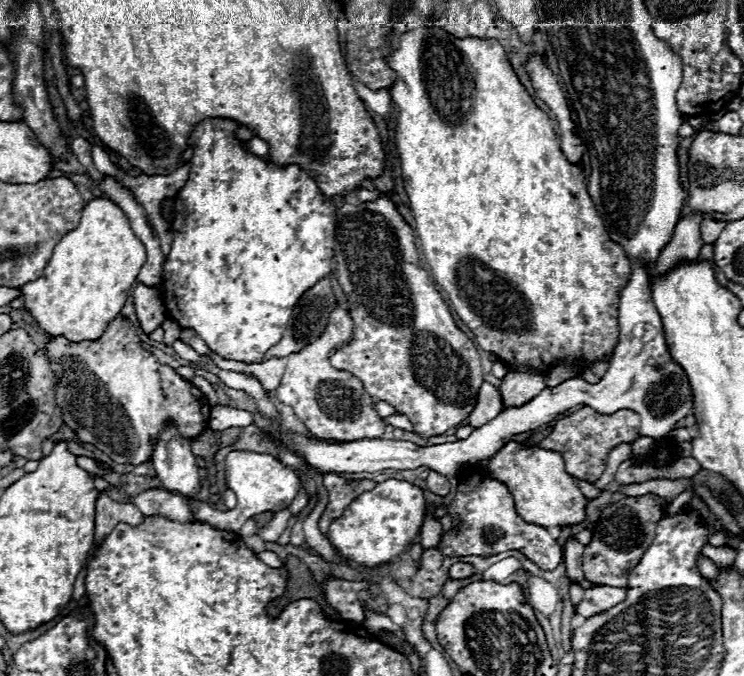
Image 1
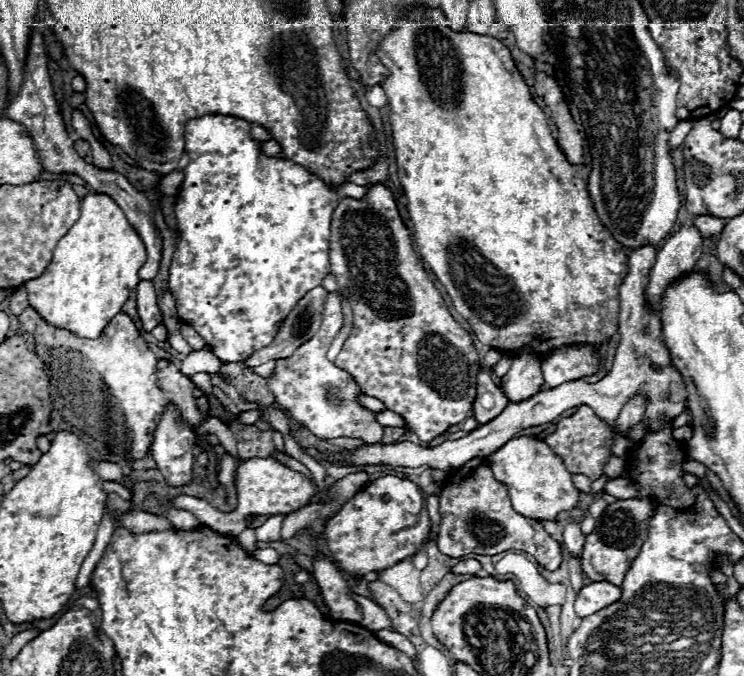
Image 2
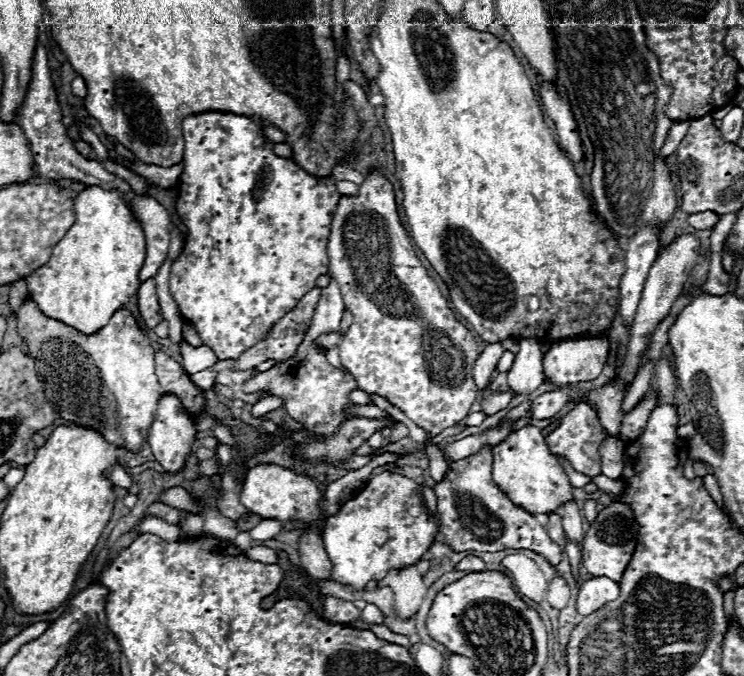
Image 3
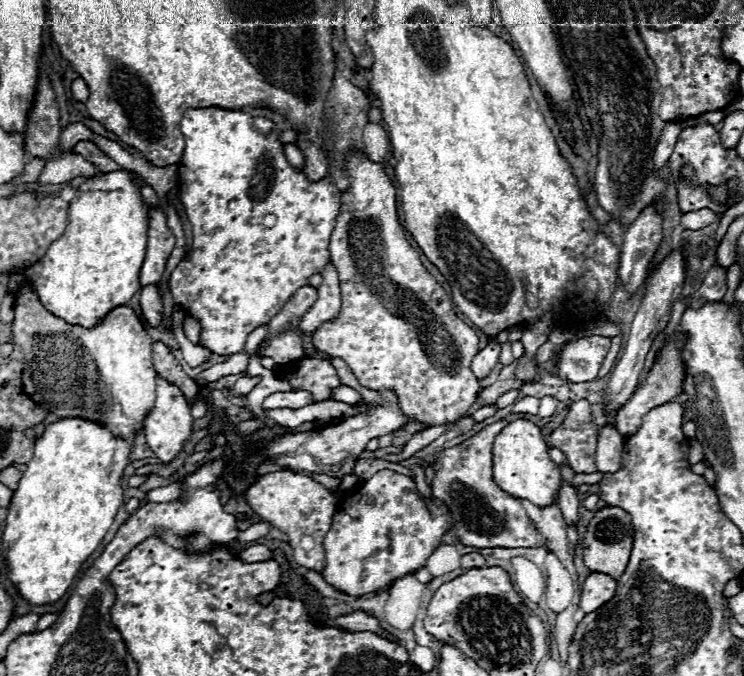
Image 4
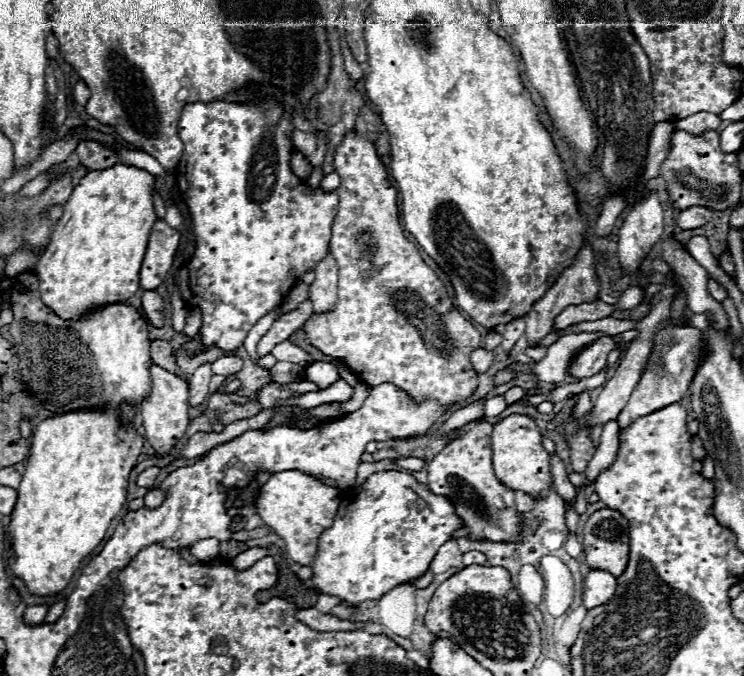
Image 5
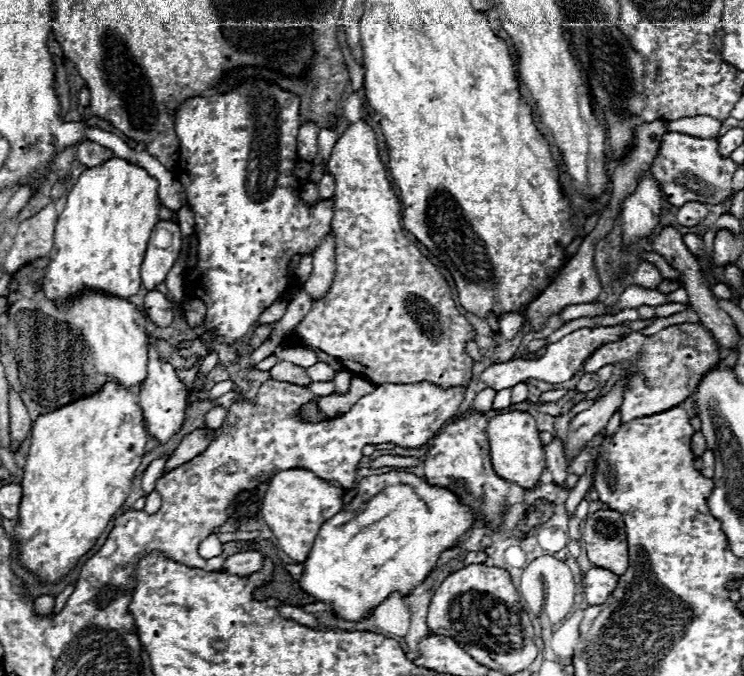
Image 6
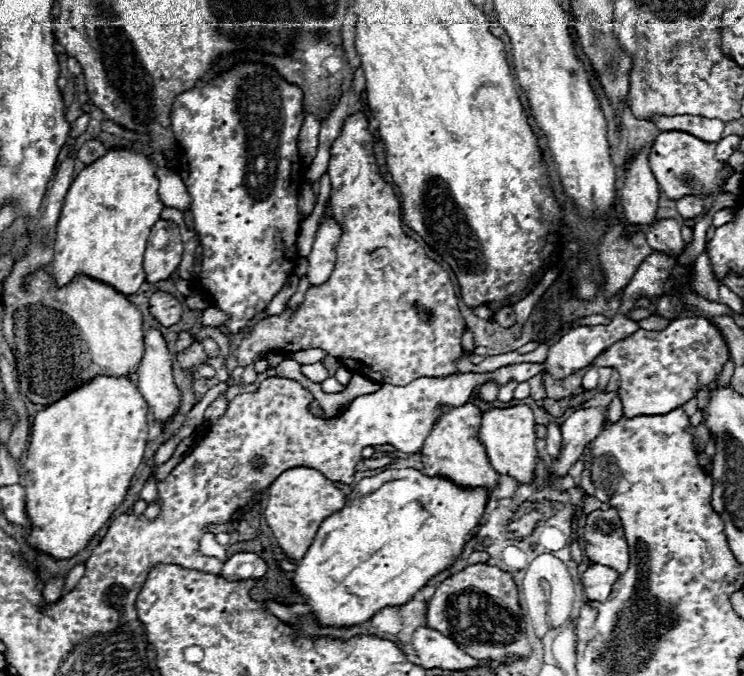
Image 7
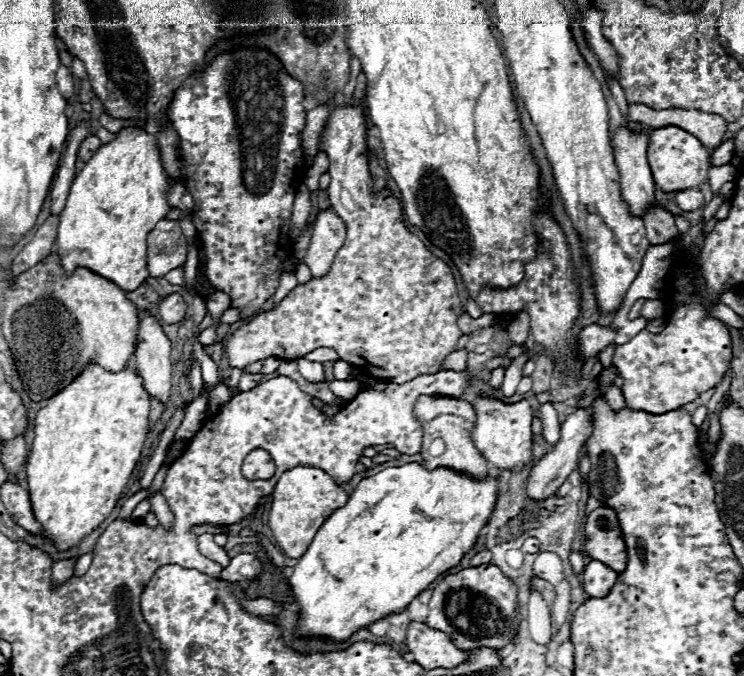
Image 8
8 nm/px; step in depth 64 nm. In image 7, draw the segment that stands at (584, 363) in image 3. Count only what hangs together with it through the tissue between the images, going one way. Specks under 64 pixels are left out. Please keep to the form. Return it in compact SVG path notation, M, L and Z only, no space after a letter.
M680 318L650 335L647 330L637 330L626 340L606 348L590 366L612 366L618 370L622 380L618 396L624 416L654 416L666 414L694 398L698 390L714 382L726 360L726 342L706 318Z

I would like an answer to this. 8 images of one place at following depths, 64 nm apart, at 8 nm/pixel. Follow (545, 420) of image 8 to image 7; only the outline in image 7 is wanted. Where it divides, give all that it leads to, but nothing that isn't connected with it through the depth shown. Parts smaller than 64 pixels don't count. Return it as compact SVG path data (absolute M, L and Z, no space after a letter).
M550 424L550 426L548 426L548 436L546 436L546 440L544 440L544 448L546 448L546 454L548 454L548 458L550 458L552 462L558 458L560 446L562 446L560 428L558 428L556 424Z

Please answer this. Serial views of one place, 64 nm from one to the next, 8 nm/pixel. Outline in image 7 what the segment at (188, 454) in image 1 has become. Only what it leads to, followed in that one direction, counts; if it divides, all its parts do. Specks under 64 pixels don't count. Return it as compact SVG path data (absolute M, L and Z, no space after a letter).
M146 328L146 336L144 336L144 358L142 358L142 366L140 372L136 374L138 380L138 390L142 392L142 398L146 400L148 408L152 410L154 420L162 422L162 426L168 424L168 420L178 414L178 408L182 404L182 392L178 390L176 382L174 382L174 372L172 372L172 358L168 352L168 346L162 338L162 334L154 328Z

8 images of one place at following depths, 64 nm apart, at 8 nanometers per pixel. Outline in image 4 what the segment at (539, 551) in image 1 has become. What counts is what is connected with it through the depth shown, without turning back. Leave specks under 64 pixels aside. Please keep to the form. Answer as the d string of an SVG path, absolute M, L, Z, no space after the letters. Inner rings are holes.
M526 396L526 398L522 398L522 400L518 400L516 404L514 404L514 414L536 414L538 412L538 404L540 404L540 400L538 398L532 398L532 396ZM498 420L496 424L486 426L482 432L478 432L472 438L468 438L464 442L466 448L462 448L458 444L458 446L452 446L452 448L448 448L448 450L444 450L440 454L442 470L432 480L432 494L452 514L454 526L450 530L458 536L458 542L464 544L464 546L474 546L474 548L536 548L536 546L544 546L546 544L546 538L534 528L534 522L524 512L520 500L516 500L510 494L506 494L504 490L500 490L496 486L494 478L492 478L492 444L494 444L496 434L506 424L508 424L508 420Z

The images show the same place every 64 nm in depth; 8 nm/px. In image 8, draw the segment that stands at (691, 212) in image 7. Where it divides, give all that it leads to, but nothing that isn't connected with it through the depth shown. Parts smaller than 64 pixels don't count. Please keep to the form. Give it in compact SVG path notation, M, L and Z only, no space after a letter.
M692 188L692 190L678 192L676 204L682 208L682 212L694 212L694 210L704 206L704 198L702 198L702 192L698 188Z

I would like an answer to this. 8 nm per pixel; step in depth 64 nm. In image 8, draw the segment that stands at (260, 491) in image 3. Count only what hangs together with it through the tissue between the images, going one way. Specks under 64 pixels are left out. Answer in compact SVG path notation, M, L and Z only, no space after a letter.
M296 466L292 470L286 470L274 486L272 506L268 514L270 530L274 532L274 538L282 548L284 556L300 558L310 546L318 528L324 524L324 520L334 510L342 508L346 502L348 502L348 494L326 472L306 466Z

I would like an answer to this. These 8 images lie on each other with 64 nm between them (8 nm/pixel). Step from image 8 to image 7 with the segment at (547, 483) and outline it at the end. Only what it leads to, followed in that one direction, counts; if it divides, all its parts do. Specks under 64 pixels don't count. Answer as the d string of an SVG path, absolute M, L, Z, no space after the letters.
M596 406L570 414L568 420L562 424L560 458L554 462L554 466L548 466L548 470L554 470L558 478L564 478L572 464L582 456L588 442L592 442L598 436L598 432L602 432L606 412L608 408Z

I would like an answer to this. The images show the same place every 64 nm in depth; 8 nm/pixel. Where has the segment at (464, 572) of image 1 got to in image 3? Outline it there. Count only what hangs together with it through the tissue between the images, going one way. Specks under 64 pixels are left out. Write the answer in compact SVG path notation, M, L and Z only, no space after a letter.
M466 556L462 558L454 570L460 570L460 572L482 572L484 570L484 562L476 556Z

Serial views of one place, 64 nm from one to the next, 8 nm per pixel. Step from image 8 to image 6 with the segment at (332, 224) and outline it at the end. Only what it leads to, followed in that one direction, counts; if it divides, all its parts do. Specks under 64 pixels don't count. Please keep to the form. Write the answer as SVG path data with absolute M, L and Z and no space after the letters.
M330 232L328 238L320 244L320 248L312 254L314 258L314 268L312 268L312 276L308 278L308 282L304 282L304 290L308 292L308 296L312 300L322 300L332 282L334 282L334 274L336 274L336 262L334 262L334 234Z

